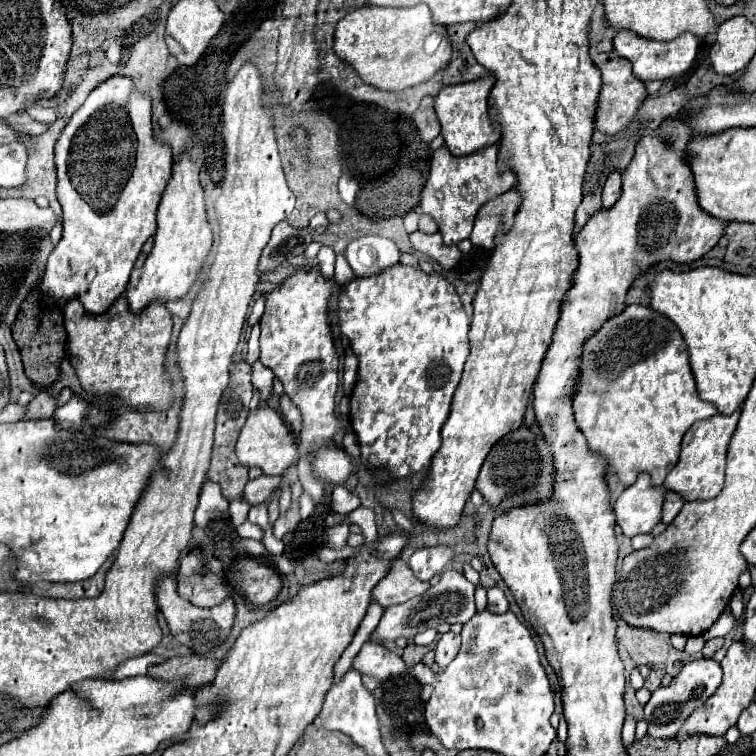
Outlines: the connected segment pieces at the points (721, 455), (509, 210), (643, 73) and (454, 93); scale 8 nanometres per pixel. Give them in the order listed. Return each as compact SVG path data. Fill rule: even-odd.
M741 409L735 411L729 417L717 413L711 419L697 421L687 431L687 435L683 437L679 463L665 477L663 487L667 491L679 493L683 497L683 501L703 501L703 499L713 499L713 495L719 495L719 491L723 487L723 479L725 479L725 453L727 453L727 443L729 443L731 435L735 433L739 415L741 415Z
M515 189L485 203L479 209L479 215L475 219L475 227L473 227L473 233L469 237L471 243L475 247L493 249L495 247L495 235L499 231L509 231L513 227L519 205L521 205L521 195Z
M619 31L613 39L615 43L615 51L619 57L629 59L633 65L633 75L641 81L665 81L671 77L679 77L685 71L689 71L693 67L693 61L697 57L697 47L699 47L699 37L693 33L683 33L681 37L661 43L661 41L653 41L653 39L645 39L639 37L631 31Z
M487 75L483 79L475 79L471 83L457 83L457 85L443 85L439 95L435 97L435 111L441 123L441 135L445 139L445 147L451 155L461 157L475 153L487 145L499 143L499 127L491 123L489 117L489 91L495 85L495 77Z

